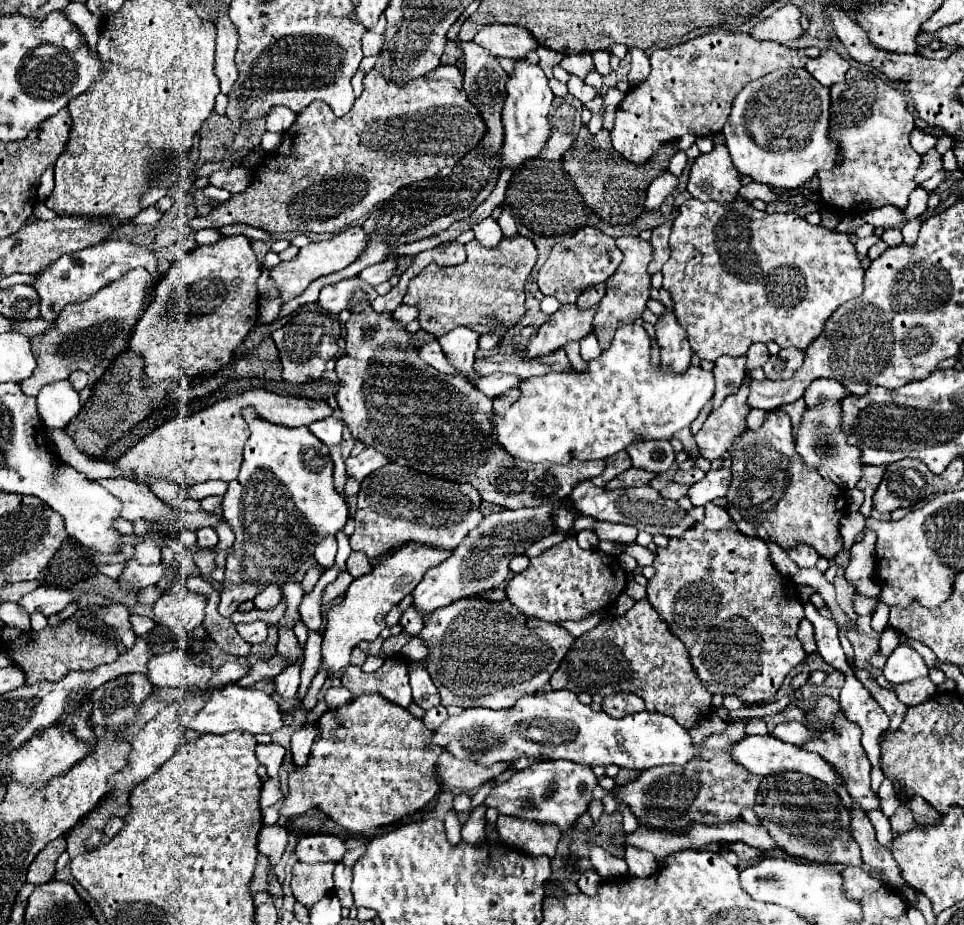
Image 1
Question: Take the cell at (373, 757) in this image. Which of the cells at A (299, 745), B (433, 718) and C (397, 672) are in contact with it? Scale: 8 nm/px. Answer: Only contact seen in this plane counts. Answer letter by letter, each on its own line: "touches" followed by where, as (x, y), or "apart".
A: touches (310, 747)
B: touches (425, 727)
C: touches (380, 696)

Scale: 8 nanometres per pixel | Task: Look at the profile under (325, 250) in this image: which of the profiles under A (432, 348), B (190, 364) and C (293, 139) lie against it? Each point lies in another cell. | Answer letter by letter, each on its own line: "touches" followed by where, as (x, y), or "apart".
A: apart
B: touches (257, 310)
C: touches (344, 229)

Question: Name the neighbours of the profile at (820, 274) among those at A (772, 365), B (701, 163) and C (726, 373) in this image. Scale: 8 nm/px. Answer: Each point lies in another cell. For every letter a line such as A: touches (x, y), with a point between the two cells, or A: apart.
A: touches (792, 346)
B: touches (713, 200)
C: touches (729, 356)

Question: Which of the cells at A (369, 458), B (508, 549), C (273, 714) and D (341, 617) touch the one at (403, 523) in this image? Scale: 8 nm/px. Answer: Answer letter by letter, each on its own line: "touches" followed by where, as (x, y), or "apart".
A: touches (374, 471)
B: touches (468, 533)
C: apart
D: touches (419, 543)

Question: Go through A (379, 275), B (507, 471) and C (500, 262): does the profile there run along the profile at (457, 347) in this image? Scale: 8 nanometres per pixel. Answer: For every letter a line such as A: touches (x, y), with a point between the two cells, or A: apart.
A: apart
B: touches (465, 378)
C: touches (461, 325)

